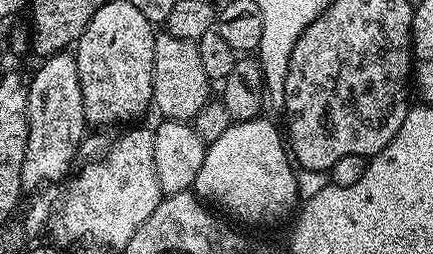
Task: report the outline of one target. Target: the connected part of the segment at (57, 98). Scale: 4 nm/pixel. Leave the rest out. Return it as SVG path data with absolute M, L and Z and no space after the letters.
M73 53L51 54L43 62L46 63L34 75L29 75L26 87L28 146L24 148L22 168L22 184L26 188L42 188L45 182L58 182L62 177L65 179L71 173L70 165L74 157L79 157L82 139L88 134L83 97L80 96L80 78Z

